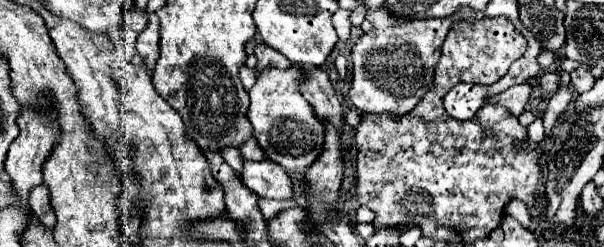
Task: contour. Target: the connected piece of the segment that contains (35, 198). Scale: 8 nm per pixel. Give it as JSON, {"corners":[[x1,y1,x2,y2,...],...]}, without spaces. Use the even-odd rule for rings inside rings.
{"corners":[[45,183,33,187,33,191,29,193,29,207,45,227,55,227,55,213,49,201,49,187]]}

